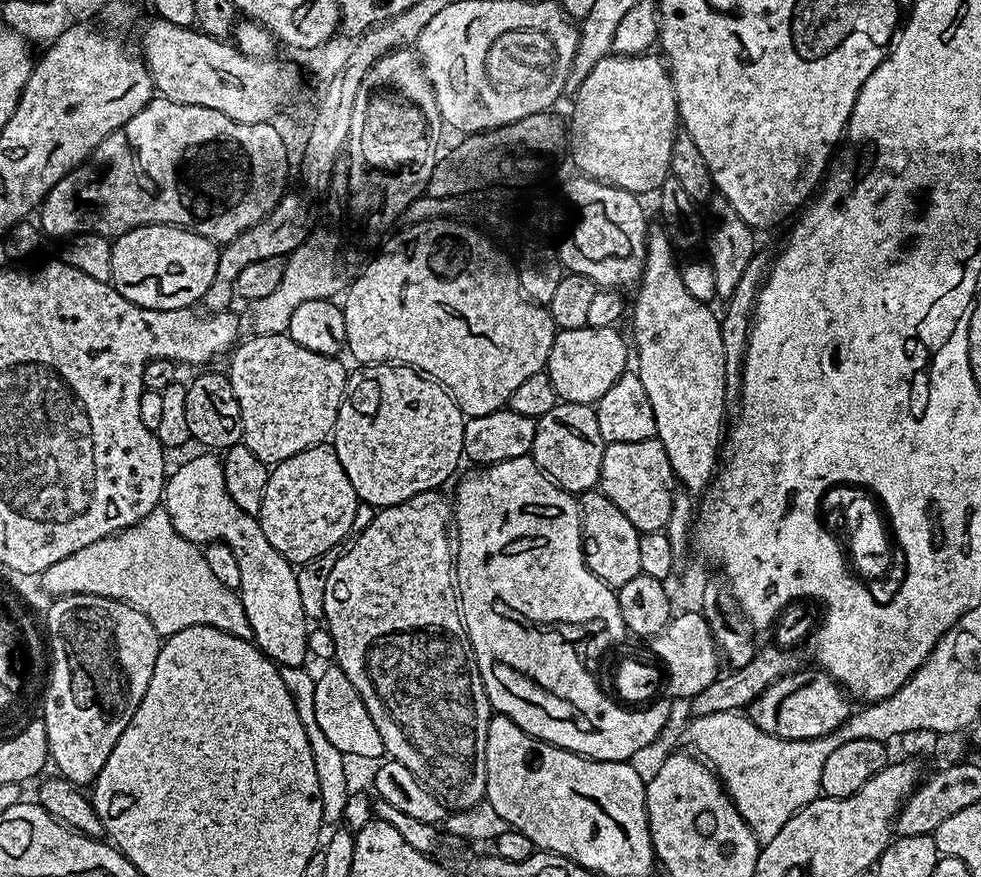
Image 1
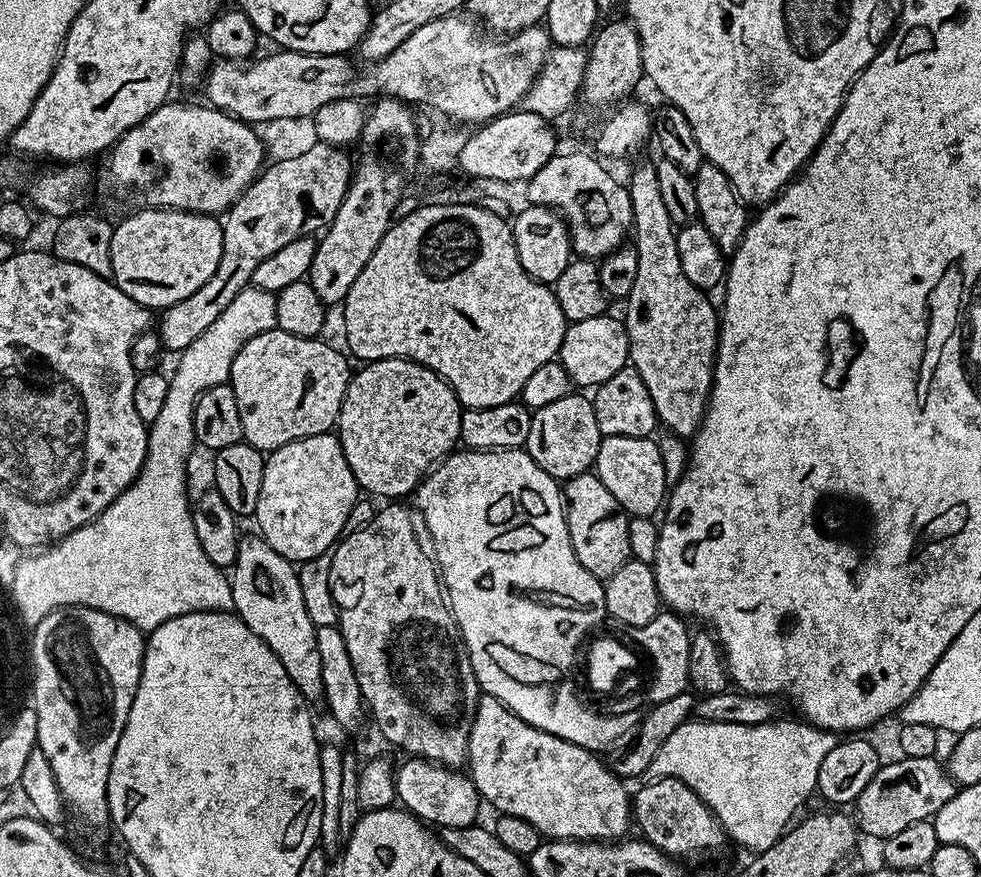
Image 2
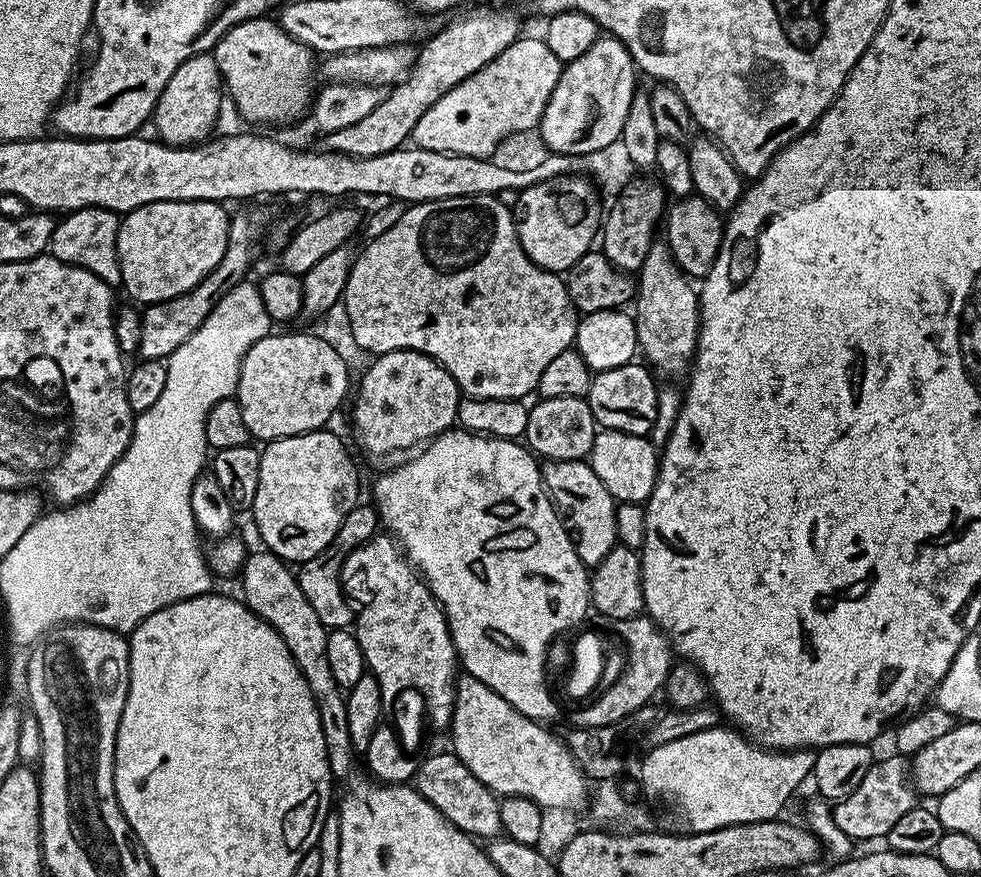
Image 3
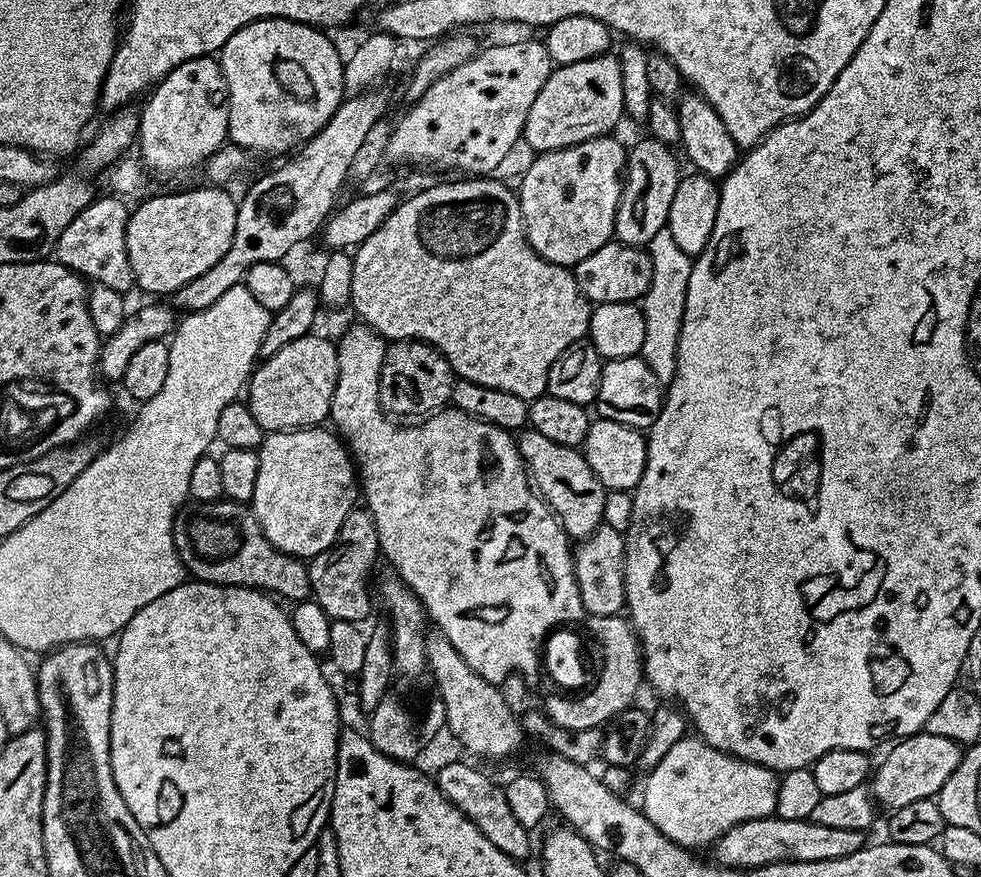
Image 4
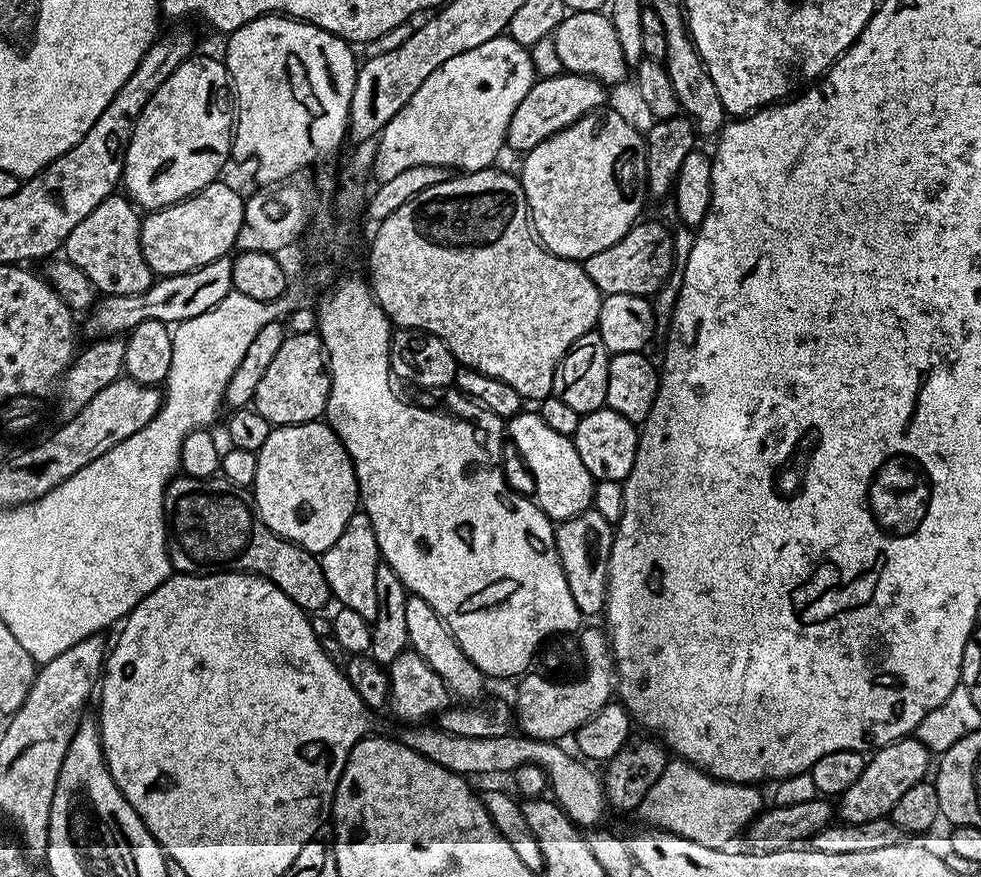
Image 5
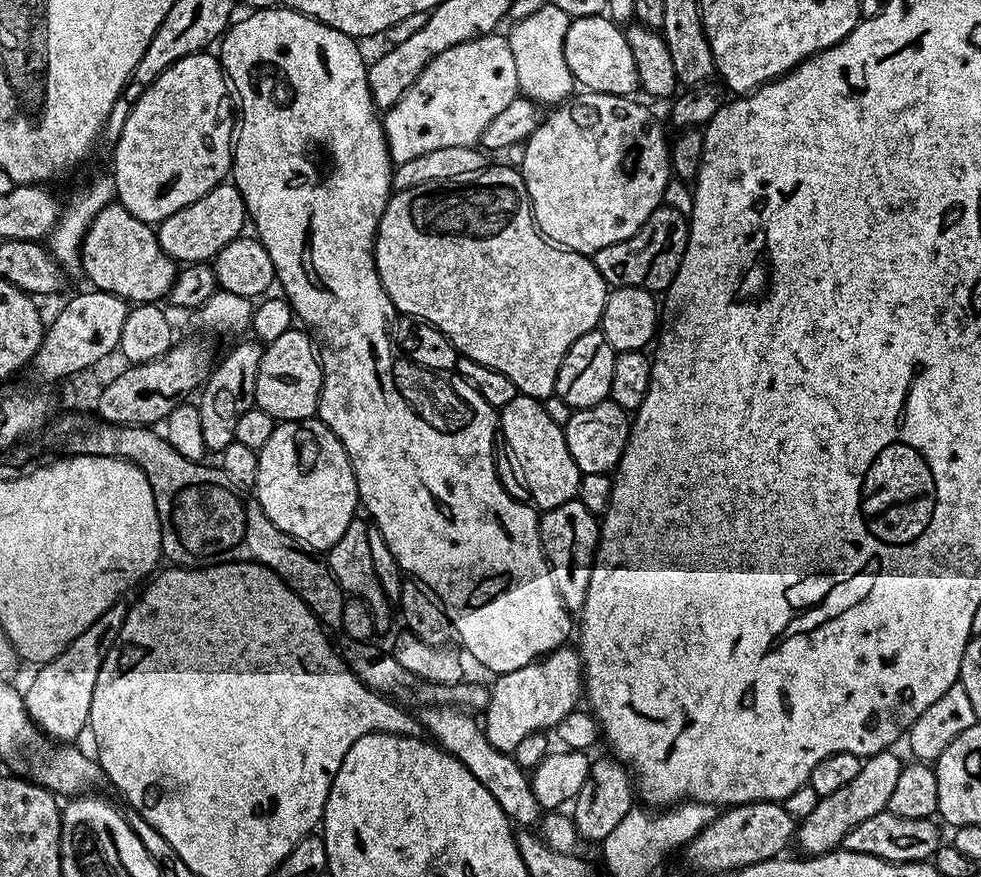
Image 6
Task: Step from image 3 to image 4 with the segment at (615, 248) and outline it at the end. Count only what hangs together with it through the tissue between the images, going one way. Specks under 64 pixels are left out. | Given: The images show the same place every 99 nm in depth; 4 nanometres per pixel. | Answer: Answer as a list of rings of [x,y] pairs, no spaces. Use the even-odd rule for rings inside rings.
[[[643,138],[626,152],[626,171],[622,177],[620,201],[616,211],[615,239],[622,244],[644,248],[658,230],[668,227],[670,206],[674,202],[674,190],[682,175],[681,161],[669,145],[651,138]]]

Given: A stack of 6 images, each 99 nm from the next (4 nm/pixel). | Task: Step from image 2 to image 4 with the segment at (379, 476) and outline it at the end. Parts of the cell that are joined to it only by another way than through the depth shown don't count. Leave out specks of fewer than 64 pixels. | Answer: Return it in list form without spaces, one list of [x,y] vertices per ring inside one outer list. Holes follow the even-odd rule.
[[[398,340],[384,349],[380,371],[380,403],[389,413],[424,412],[443,409],[452,399],[454,373],[448,359],[423,340]]]

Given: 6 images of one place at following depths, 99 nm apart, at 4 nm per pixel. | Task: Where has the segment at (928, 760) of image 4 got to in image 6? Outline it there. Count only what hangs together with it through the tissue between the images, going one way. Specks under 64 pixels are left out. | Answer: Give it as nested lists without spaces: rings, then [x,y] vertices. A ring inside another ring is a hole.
[[[895,751],[879,752],[864,760],[864,768],[854,778],[854,782],[842,786],[842,790],[834,790],[834,794],[819,797],[812,808],[812,813],[798,824],[798,844],[801,853],[808,856],[823,856],[825,852],[839,849],[843,845],[846,834],[854,830],[854,826],[862,826],[866,818],[874,818],[874,814],[885,811],[890,802],[890,794],[894,794],[894,786],[898,786],[902,760],[895,756]]]

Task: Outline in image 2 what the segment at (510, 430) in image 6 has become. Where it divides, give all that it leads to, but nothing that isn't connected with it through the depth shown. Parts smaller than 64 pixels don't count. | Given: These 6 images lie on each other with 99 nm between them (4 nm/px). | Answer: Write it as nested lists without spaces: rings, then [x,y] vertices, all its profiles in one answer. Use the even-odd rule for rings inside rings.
[[[595,471],[583,472],[563,481],[562,495],[564,517],[568,523],[570,542],[574,546],[578,562],[602,582],[608,581],[632,555],[628,513],[620,505],[618,498],[614,498],[614,494],[610,494],[610,490],[602,486]]]

